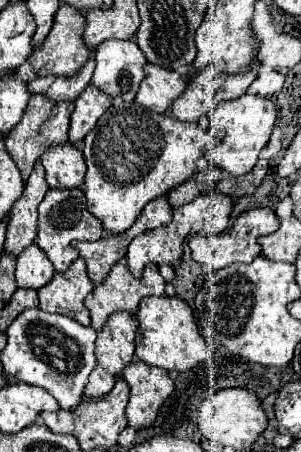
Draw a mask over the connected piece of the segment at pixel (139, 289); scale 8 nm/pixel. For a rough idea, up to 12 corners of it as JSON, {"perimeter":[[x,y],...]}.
{"perimeter":[[115,264],[85,298],[91,328],[101,332],[113,312],[135,312],[143,298],[163,296],[153,264],[137,280]]}

